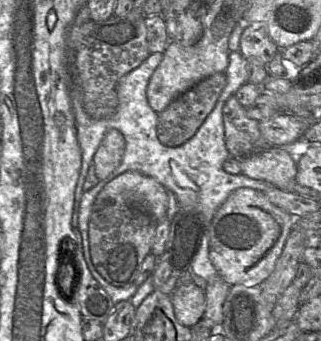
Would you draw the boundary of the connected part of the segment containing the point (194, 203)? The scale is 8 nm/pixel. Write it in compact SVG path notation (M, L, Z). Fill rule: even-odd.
M240 50L230 52L229 54L229 65L225 71L227 83L214 109L207 116L195 135L178 147L167 147L159 141L157 135L158 114L152 110L147 100L148 83L151 76L162 62L162 59L162 53L151 53L139 67L119 80L116 87L119 102L118 107L115 113L106 119L94 119L89 116L83 108L81 87L74 83L71 86L70 97L75 115L77 139L82 154L82 164L78 178L79 185L76 186L73 209L75 209L75 204L78 203L77 210L79 211L79 205L83 194L83 185L89 167L93 163L93 158L100 144L110 130L118 130L125 139L126 147L123 159L115 171L120 172L120 175L126 171L139 171L147 176L155 178L167 190L172 191L176 195L181 208L197 211L204 217L205 231L199 250L192 262L191 273L209 282L216 276L219 276L210 260L208 232L208 227L218 208L225 202L228 196L238 188L266 191L270 187L275 186L265 181L252 179L243 174L228 174L223 169L224 161L231 157L225 144L223 107L226 101L231 96L235 95L242 85L248 83L246 59L243 57ZM200 173L207 174L208 176L208 180L201 186L196 183L196 178Z

